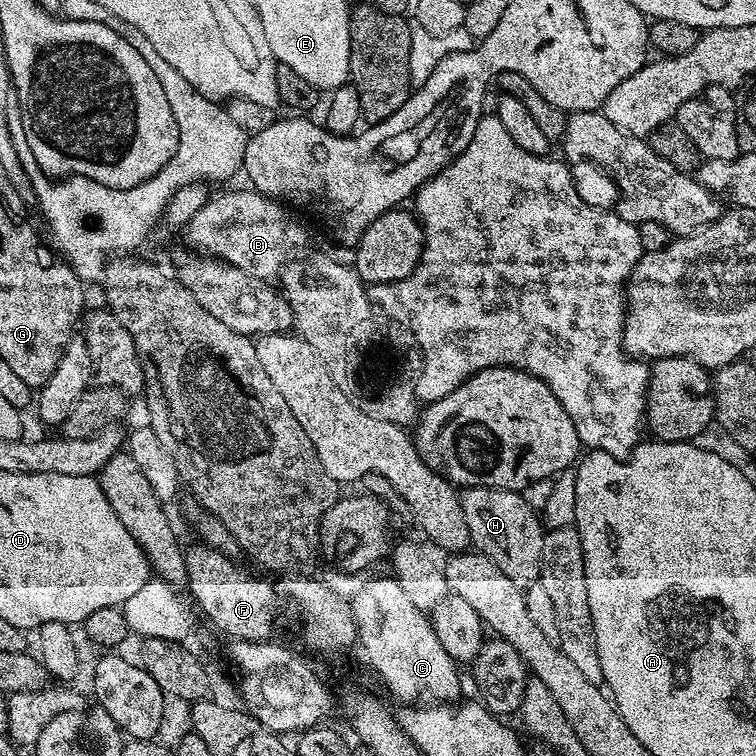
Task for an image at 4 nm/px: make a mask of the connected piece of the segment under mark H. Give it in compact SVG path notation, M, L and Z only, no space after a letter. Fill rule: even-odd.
M470 488L460 496L460 506L472 544L482 555L490 557L506 578L527 586L539 577L546 528L537 509L531 508L520 492L507 492L501 488Z

